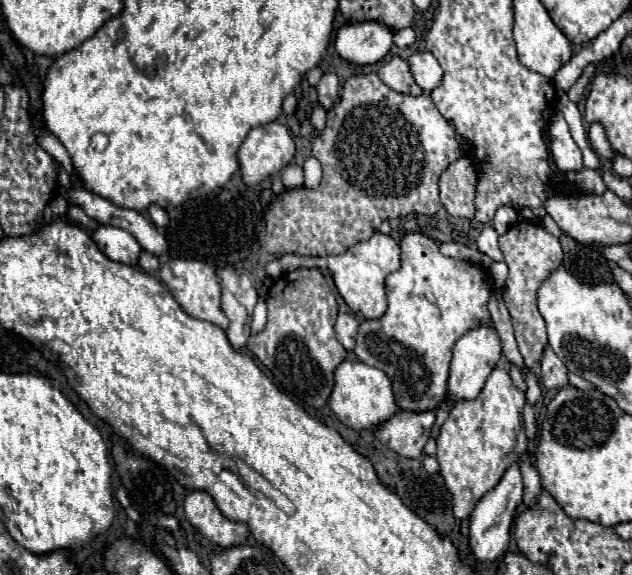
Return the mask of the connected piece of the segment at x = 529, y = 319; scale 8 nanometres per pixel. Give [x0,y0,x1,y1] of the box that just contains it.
[499,221,563,367]

